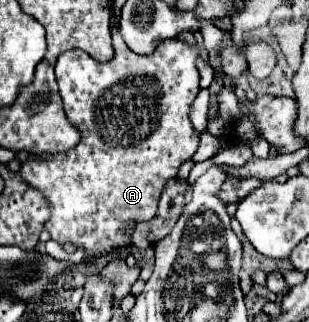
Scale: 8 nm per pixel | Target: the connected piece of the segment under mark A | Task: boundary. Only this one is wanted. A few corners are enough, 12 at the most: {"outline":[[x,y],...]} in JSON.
{"outline":[[200,49],[56,63],[80,143],[20,175],[84,263],[128,247],[198,149]]}

